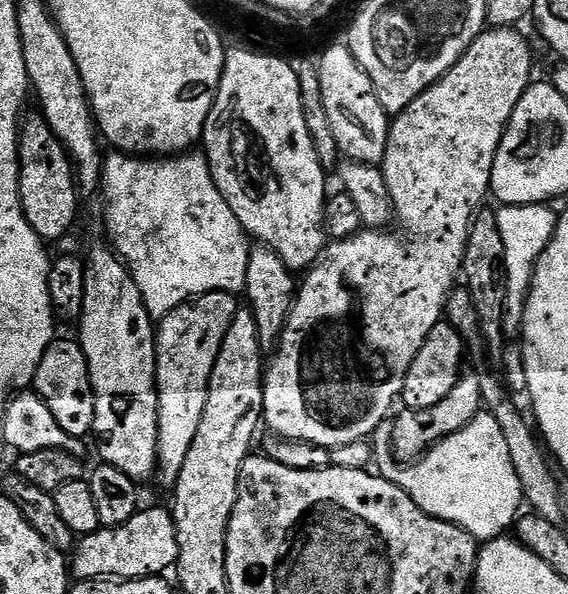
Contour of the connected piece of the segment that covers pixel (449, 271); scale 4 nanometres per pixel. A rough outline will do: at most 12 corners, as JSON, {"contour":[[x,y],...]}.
{"contour":[[484,30],[400,115],[407,236],[328,242],[263,377],[272,436],[388,422],[463,269],[531,47]]}

